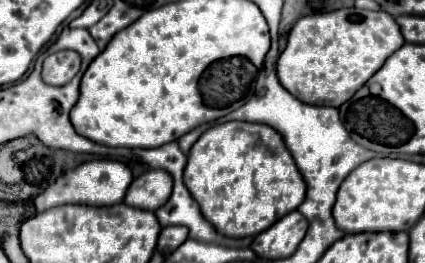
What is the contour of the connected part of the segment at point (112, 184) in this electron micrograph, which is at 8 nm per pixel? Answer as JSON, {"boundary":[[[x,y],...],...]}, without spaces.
{"boundary":[[[90,160],[78,168],[64,172],[54,184],[50,184],[36,200],[38,212],[60,206],[60,204],[94,204],[94,206],[112,206],[124,200],[126,188],[132,182],[132,172],[116,160]]]}

